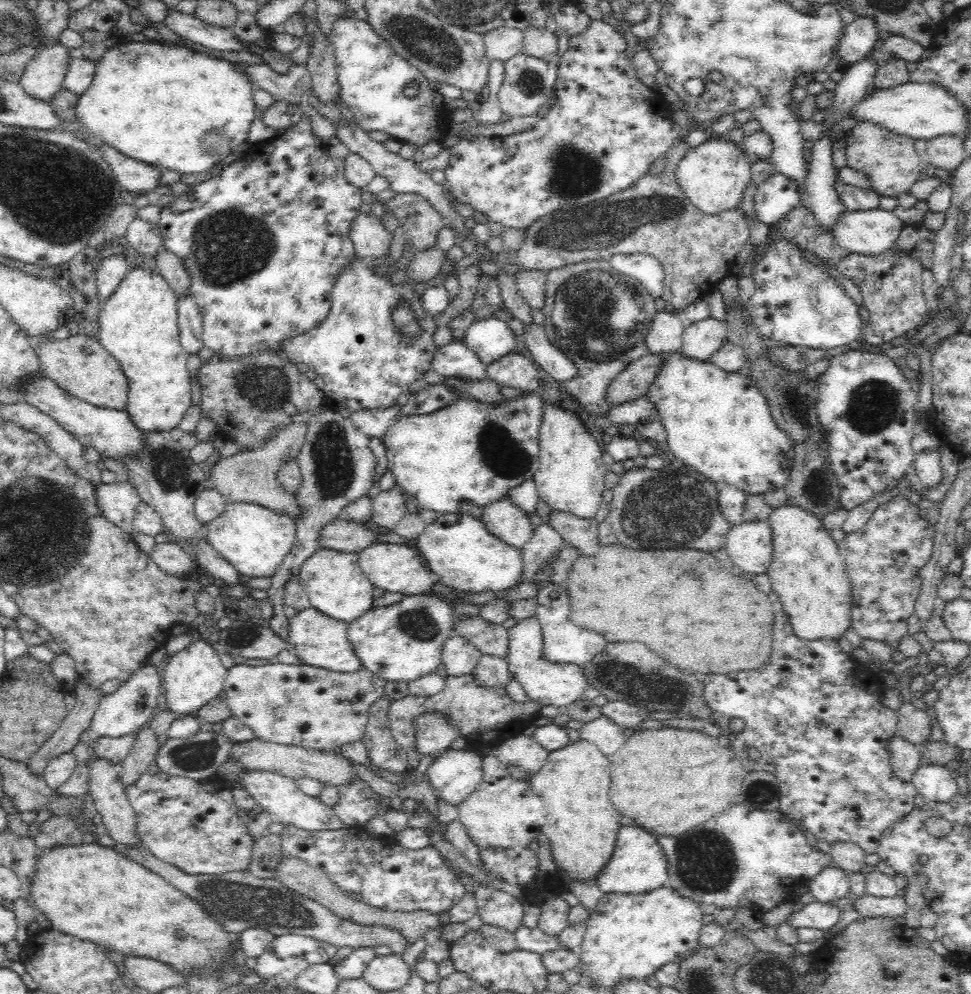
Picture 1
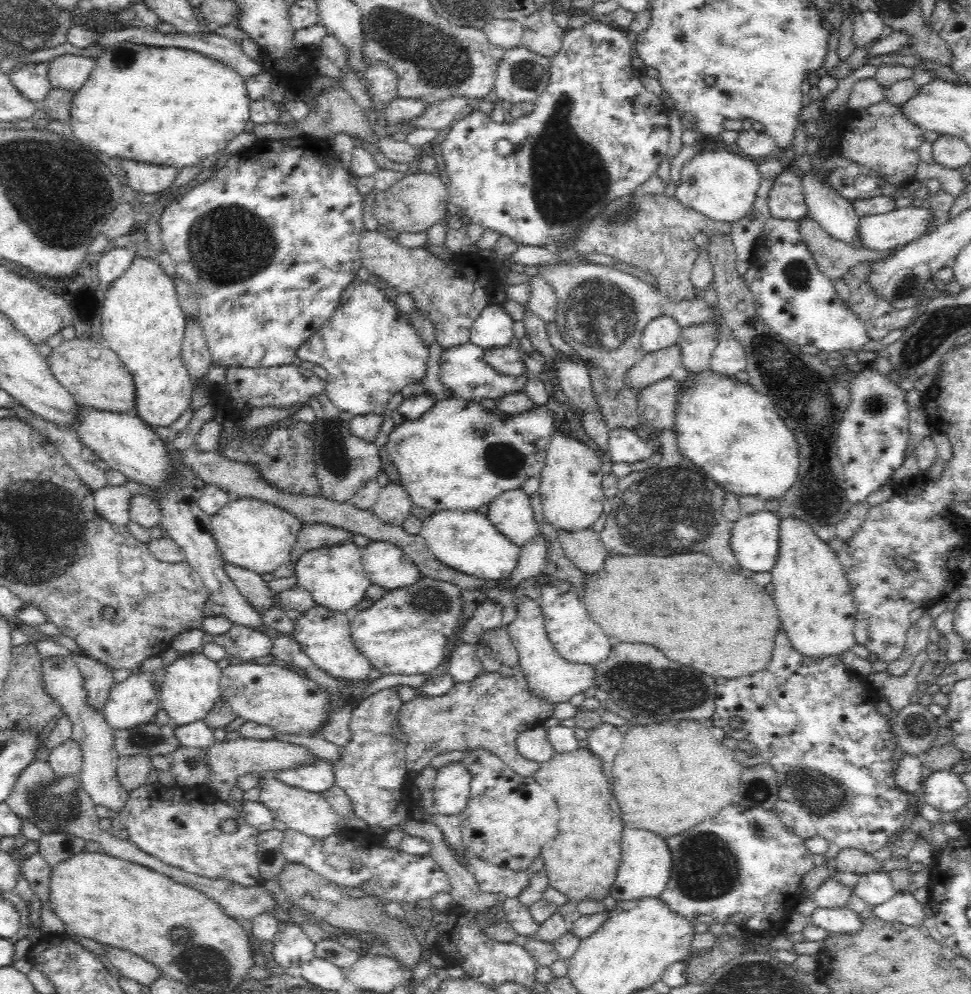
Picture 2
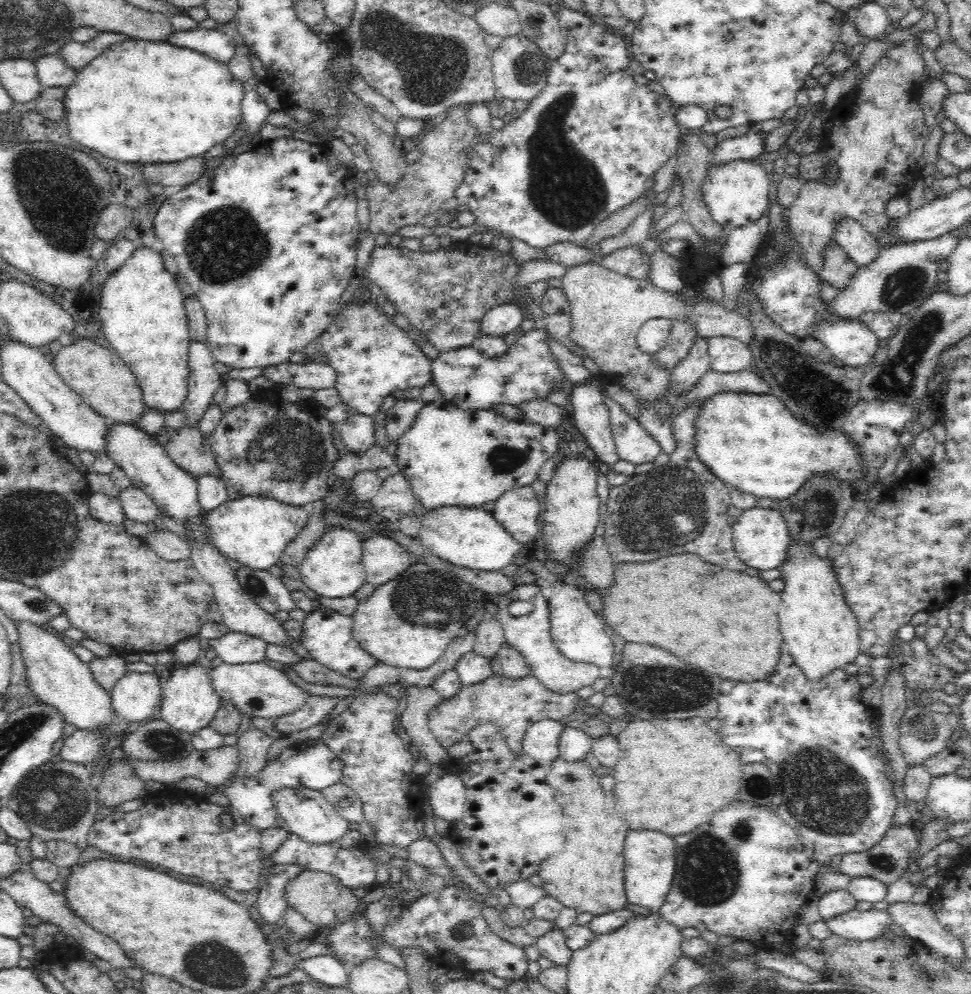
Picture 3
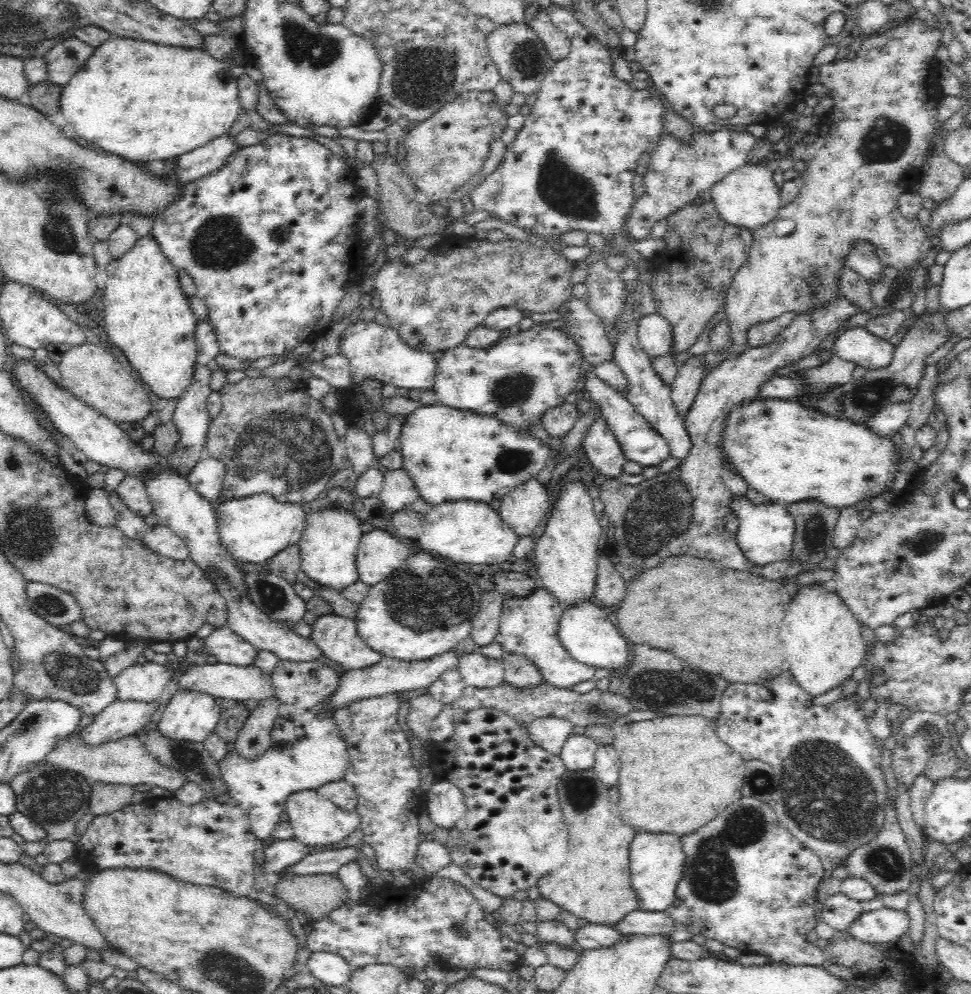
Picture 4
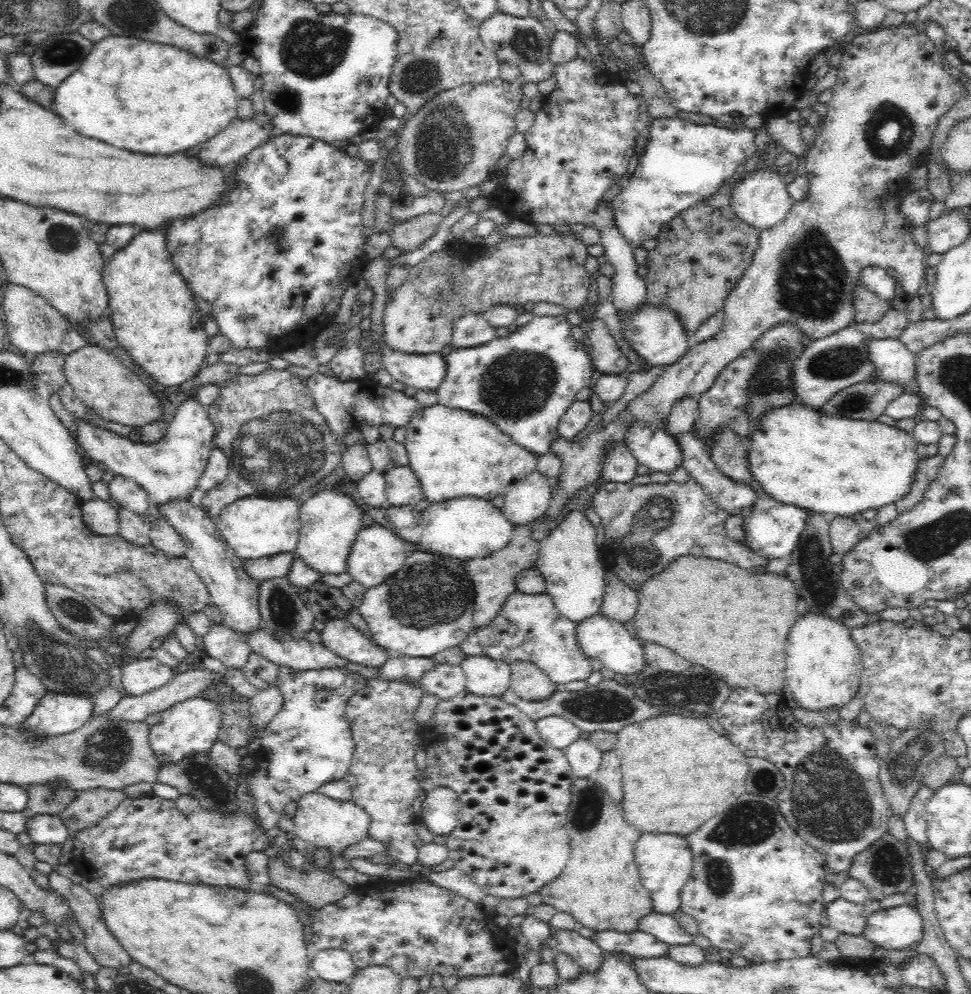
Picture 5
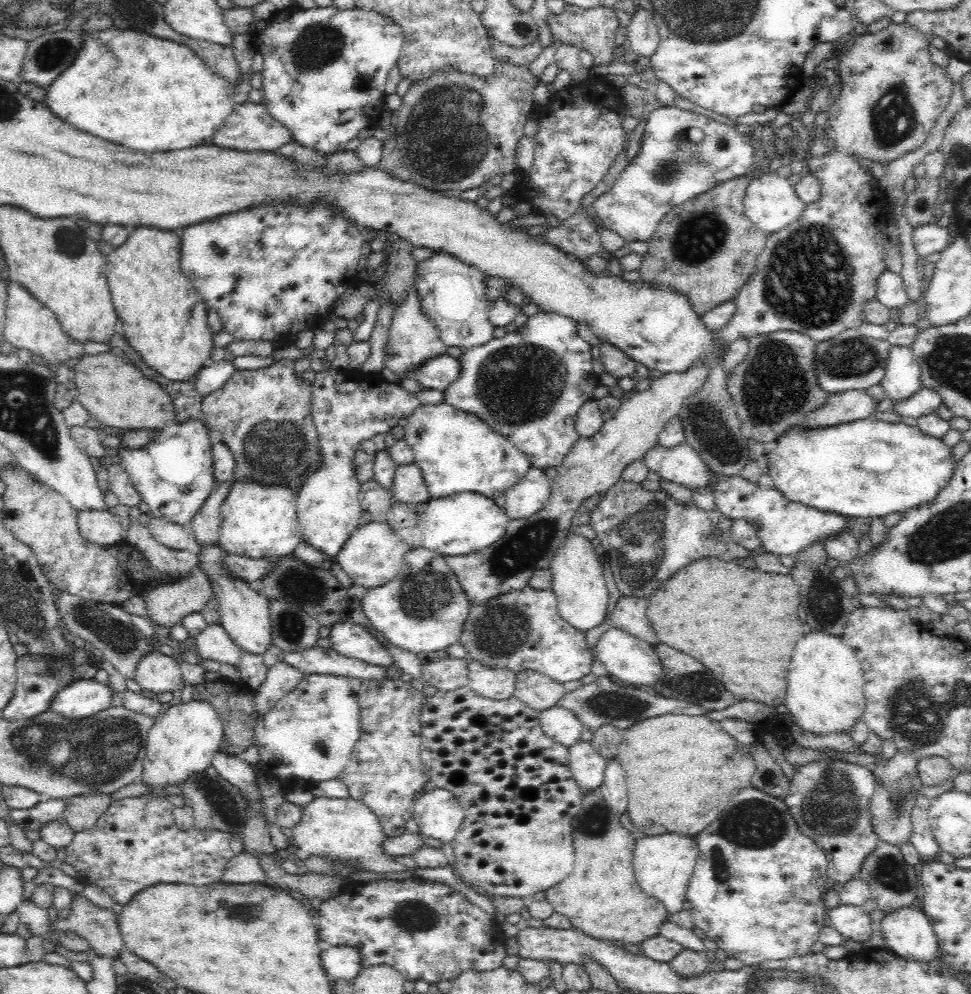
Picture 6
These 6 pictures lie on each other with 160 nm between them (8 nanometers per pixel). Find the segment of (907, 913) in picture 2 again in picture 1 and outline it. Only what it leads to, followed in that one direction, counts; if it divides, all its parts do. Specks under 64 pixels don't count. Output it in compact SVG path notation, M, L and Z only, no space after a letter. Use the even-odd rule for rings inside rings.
M867 893L865 896L857 898L853 909L862 917L896 918L907 911L907 905L905 898L900 898L900 896L879 898Z

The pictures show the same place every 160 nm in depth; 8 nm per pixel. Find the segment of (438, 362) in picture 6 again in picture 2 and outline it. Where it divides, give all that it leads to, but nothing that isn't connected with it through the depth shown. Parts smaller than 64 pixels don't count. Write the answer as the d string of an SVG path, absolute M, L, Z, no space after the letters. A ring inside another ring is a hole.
M356 276L342 290L338 306L324 326L298 346L296 358L300 362L312 362L314 366L320 366L328 372L325 394L341 412L348 412L355 417L369 413L383 415L390 398L400 393L407 384L421 381L427 371L428 346L424 345L408 316L408 312L398 309L394 298L386 296L382 289Z

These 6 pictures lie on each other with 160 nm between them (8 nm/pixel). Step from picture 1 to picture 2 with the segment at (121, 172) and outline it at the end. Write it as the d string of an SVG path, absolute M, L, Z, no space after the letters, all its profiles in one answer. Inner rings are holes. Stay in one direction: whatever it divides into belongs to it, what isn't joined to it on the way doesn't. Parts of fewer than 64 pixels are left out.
M126 159L120 160L124 160L120 168L122 168L122 178L128 180L128 186L130 186L132 190L136 190L136 192L140 190L140 192L148 195L162 192L171 187L172 182L174 182L174 179L179 172L179 169L176 167L147 164Z

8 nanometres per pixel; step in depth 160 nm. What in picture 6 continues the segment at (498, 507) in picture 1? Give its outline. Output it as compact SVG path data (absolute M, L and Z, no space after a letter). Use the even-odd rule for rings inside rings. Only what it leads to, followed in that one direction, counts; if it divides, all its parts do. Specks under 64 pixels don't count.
M532 467L520 482L505 493L506 503L503 508L508 519L526 519L540 512L549 501L551 480L546 477L544 471Z

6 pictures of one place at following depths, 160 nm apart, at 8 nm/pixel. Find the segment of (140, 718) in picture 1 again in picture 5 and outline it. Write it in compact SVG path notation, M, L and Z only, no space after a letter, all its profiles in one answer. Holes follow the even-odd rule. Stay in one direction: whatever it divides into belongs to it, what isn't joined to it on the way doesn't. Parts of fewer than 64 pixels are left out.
M154 657L135 658L121 670L122 693L130 696L140 696L152 692L164 684L168 684L175 674L173 668L164 666Z

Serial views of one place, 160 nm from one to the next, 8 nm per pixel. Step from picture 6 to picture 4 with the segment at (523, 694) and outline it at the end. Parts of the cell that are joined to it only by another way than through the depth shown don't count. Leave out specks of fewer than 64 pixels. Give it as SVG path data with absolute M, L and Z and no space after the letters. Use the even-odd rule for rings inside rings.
M504 652L500 662L504 671L503 680L516 688L534 688L543 682L538 668L524 656Z

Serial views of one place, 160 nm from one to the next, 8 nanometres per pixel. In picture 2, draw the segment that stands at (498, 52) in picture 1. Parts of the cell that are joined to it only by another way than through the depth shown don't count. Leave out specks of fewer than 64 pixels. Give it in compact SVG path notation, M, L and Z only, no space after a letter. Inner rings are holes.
M494 19L483 28L491 47L500 47L505 52L520 48L524 34L523 23L516 20Z

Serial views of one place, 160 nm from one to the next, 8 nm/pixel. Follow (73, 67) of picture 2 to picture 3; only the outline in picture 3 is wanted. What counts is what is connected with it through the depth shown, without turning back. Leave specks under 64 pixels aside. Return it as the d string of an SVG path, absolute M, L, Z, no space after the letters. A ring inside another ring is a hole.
M58 54L40 57L35 61L38 78L43 88L68 88L80 70L74 70L65 58Z

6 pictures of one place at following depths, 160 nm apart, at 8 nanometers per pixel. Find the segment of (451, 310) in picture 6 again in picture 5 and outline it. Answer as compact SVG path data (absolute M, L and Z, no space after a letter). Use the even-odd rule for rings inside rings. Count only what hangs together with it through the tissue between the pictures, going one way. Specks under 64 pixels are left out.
M468 313L460 317L451 332L451 342L456 348L474 348L496 338L497 328L484 319L483 315Z

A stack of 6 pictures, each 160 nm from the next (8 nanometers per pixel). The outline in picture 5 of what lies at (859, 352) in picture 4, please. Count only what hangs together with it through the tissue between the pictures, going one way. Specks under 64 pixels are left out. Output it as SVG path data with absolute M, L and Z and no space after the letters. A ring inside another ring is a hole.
M899 338L866 339L864 343L866 343L868 360L870 364L874 365L874 376L884 383L894 383L902 385L902 387L908 387L916 368L915 355L908 350L908 347Z

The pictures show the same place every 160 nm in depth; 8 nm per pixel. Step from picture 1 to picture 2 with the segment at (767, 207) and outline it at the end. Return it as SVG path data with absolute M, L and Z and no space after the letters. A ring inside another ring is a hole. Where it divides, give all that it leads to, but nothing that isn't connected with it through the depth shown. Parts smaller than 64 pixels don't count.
M794 168L780 173L769 189L766 205L770 216L778 220L796 220L806 215L801 173Z

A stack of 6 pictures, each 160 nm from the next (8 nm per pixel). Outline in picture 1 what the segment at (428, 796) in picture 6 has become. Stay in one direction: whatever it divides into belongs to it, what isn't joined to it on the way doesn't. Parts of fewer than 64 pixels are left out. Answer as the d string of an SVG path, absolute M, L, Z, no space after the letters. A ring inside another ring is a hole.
M450 747L434 755L427 778L440 800L458 806L483 779L483 755L478 750Z

